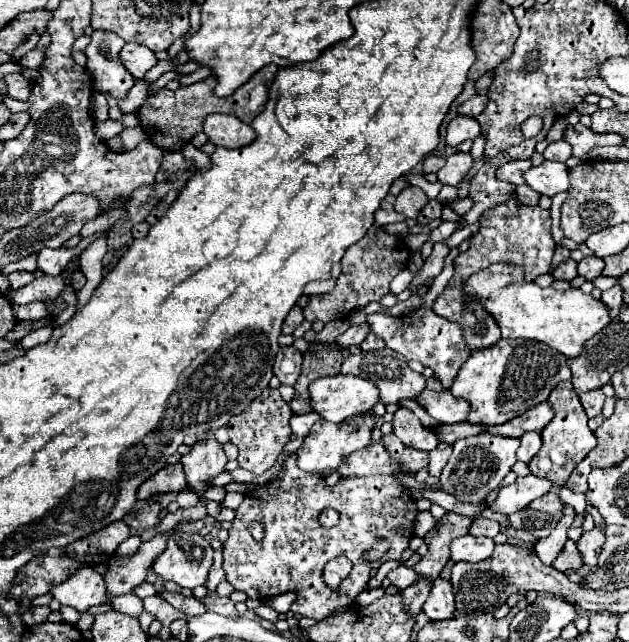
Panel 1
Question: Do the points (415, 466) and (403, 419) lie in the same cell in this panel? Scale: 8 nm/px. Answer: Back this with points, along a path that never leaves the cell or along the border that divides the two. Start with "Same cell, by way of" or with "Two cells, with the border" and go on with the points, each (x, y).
Two cells, with the border (393, 433), (401, 442), (403, 442), (403, 444), (406, 444), (411, 448), (415, 448), (415, 450), (422, 450), (428, 453)

